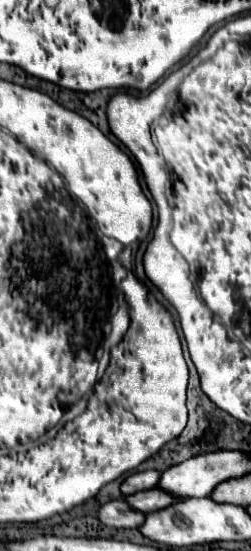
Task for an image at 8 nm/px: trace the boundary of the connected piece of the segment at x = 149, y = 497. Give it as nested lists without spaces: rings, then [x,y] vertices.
[[[149,488],[149,490],[141,490],[141,492],[135,492],[135,494],[129,494],[129,496],[123,496],[123,500],[137,512],[143,512],[143,514],[149,514],[149,512],[157,512],[161,508],[167,508],[169,504],[177,502],[177,498],[157,490],[157,488]]]

